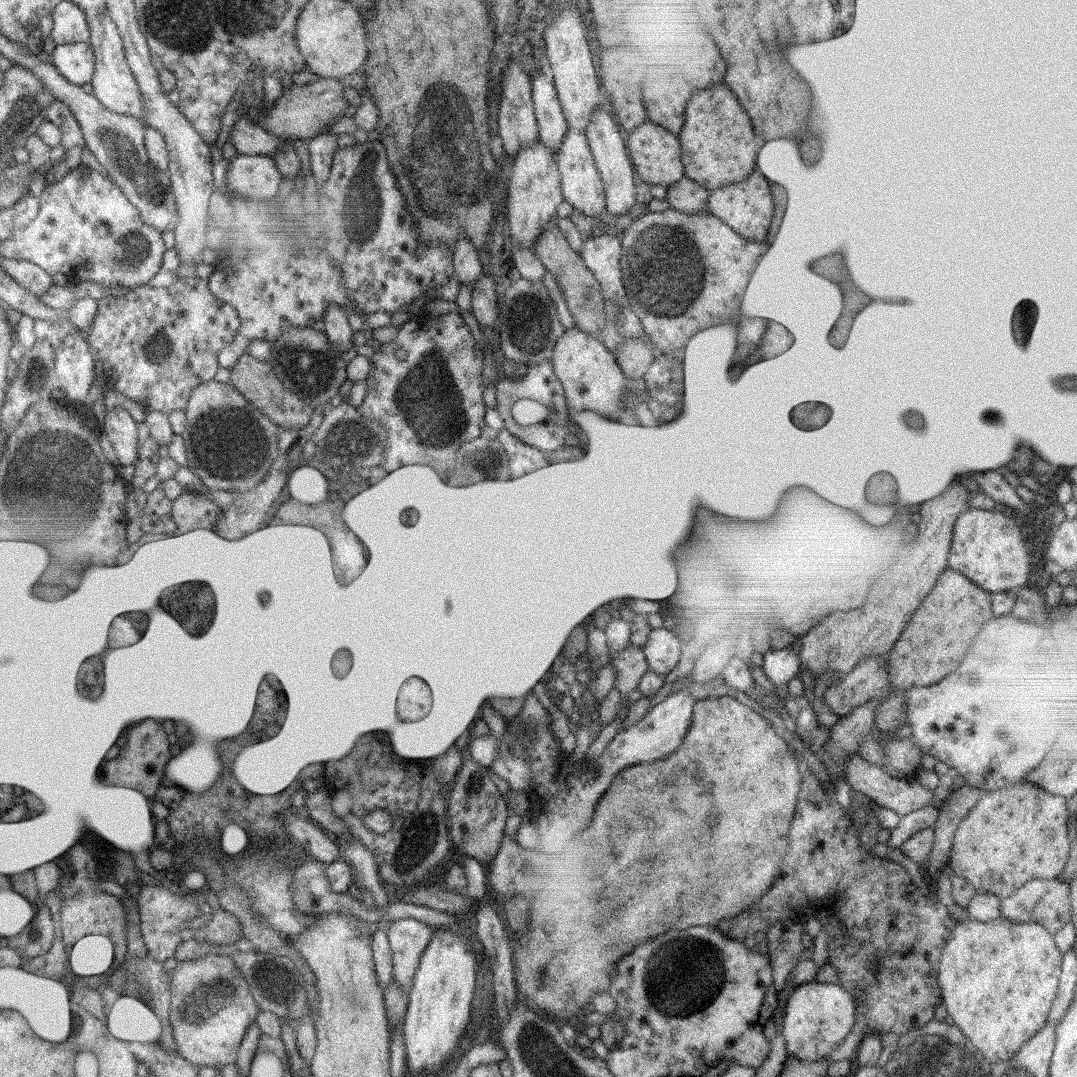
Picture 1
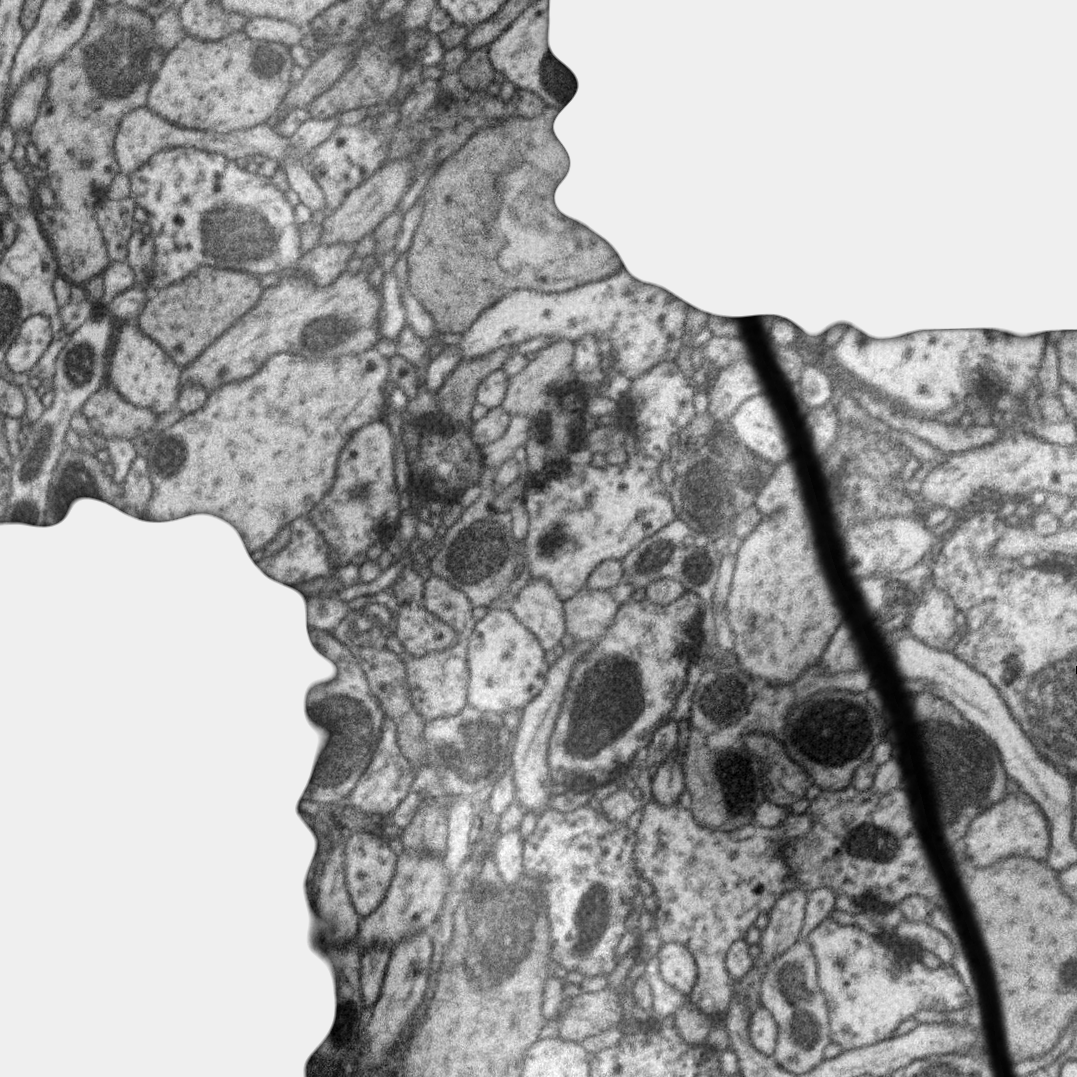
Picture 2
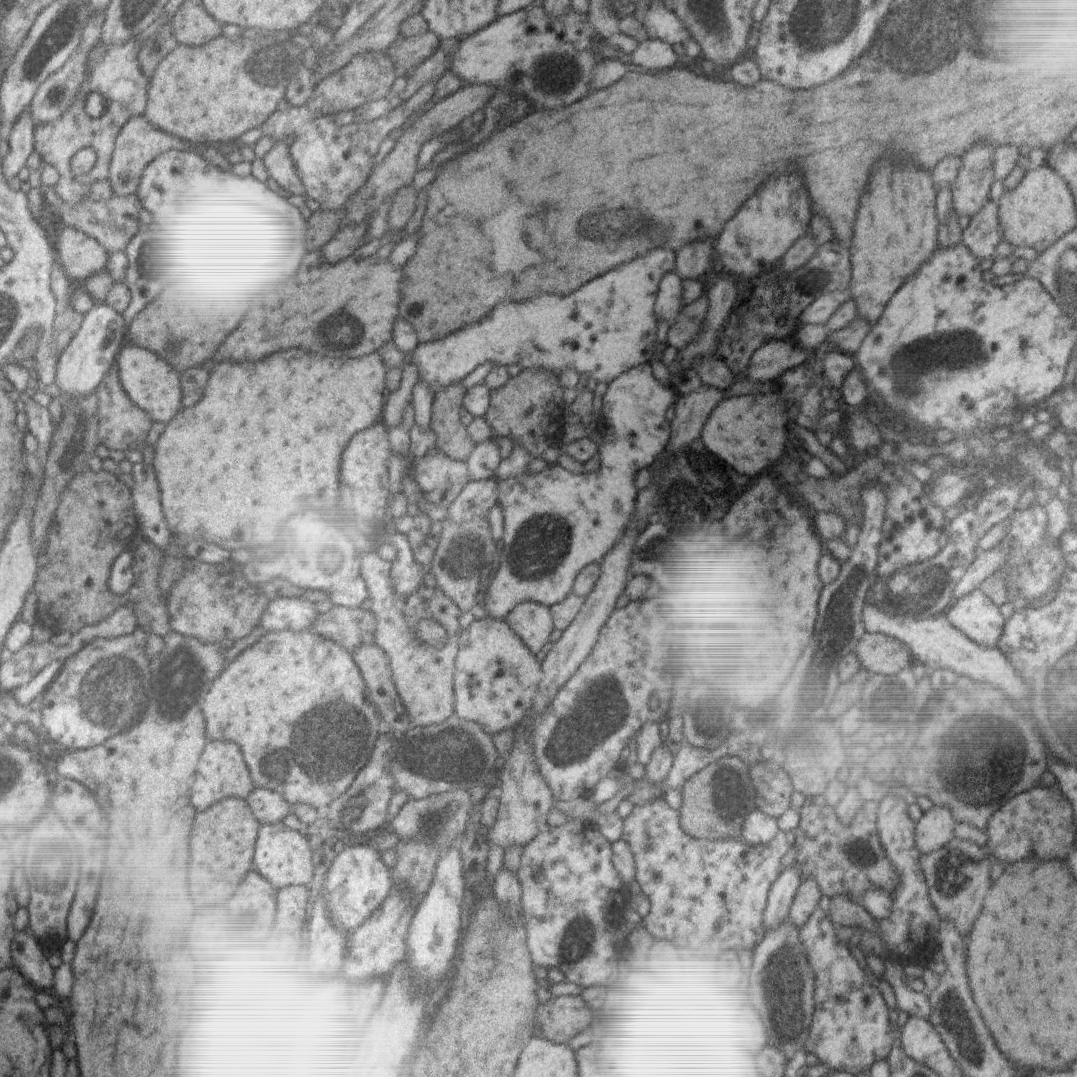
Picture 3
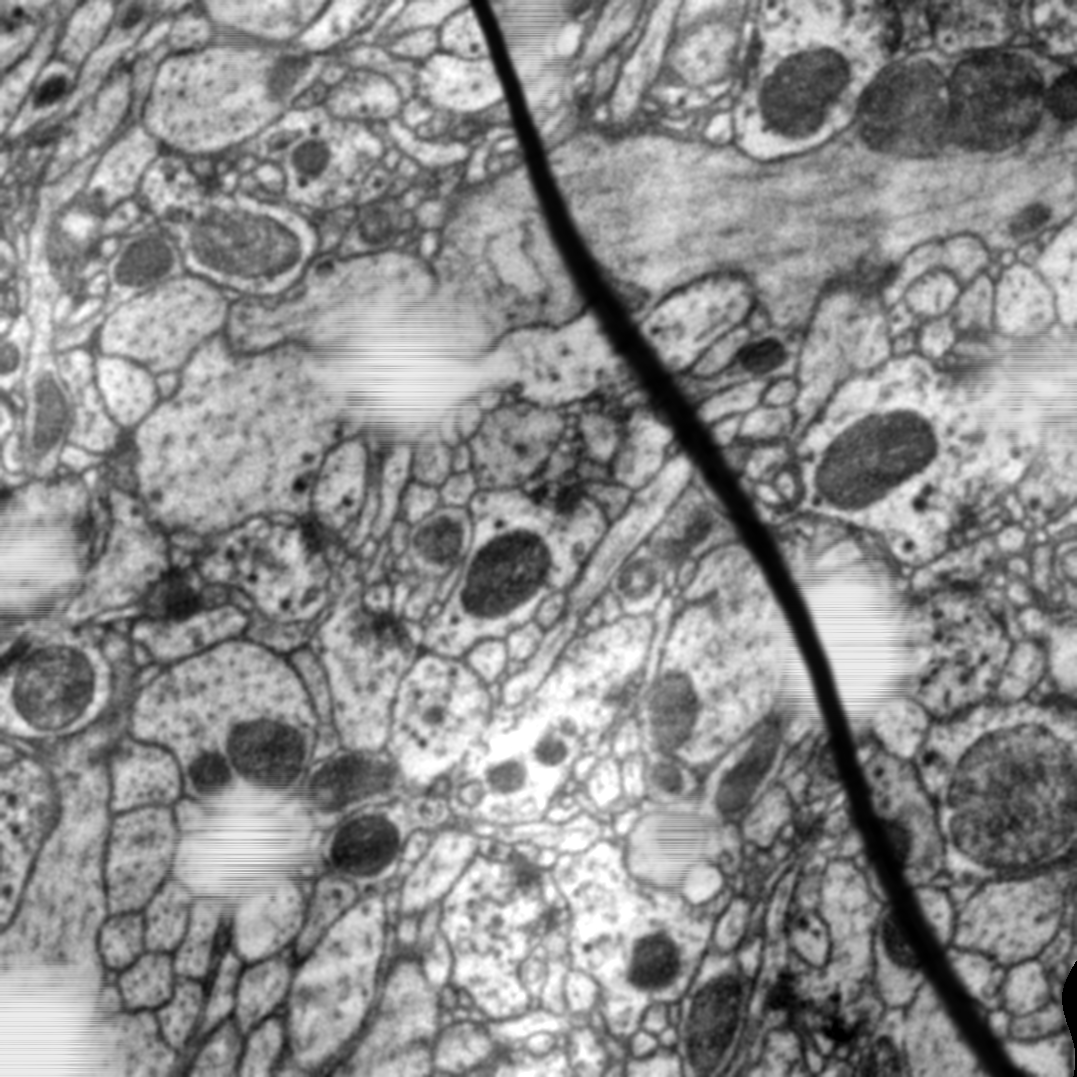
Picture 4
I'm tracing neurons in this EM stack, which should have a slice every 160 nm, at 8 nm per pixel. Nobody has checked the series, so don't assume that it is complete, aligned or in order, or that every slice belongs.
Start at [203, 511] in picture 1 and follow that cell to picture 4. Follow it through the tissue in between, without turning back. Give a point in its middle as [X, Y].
[798, 757]

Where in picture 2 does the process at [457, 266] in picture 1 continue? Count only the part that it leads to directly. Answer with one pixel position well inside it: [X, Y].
[508, 851]

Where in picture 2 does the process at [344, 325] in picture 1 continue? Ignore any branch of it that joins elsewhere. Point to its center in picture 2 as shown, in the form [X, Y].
[669, 783]

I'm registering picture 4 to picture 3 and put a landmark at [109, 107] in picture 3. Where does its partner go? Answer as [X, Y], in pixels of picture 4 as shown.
[102, 103]

